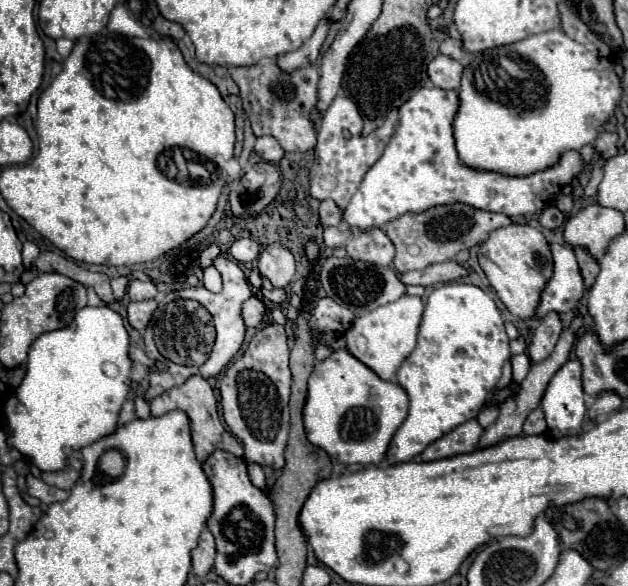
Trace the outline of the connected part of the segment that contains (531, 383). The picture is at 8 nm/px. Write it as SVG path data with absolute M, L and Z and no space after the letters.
M576 316L574 322L570 324L570 328L566 328L566 330L560 334L560 340L558 340L554 352L552 352L544 362L534 364L534 366L530 368L528 376L522 380L522 386L520 386L518 396L516 396L516 398L508 398L506 402L502 402L502 406L500 406L500 416L498 416L498 420L496 420L492 426L488 426L488 428L484 430L480 442L478 442L478 446L476 446L478 450L488 448L488 446L496 446L496 444L500 444L500 442L504 442L504 440L508 440L508 438L514 438L514 436L520 436L520 434L522 434L522 424L524 424L526 416L528 416L534 408L538 408L538 404L540 404L540 400L542 400L542 394L544 394L544 390L546 390L550 378L552 378L554 372L570 358L570 352L572 352L572 346L574 346L574 332L576 332L580 326L582 326L582 318Z

